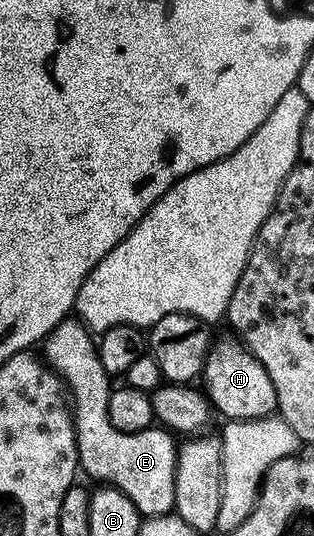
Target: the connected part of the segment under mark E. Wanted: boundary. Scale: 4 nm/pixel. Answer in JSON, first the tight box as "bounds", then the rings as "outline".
{"bounds":[42,316,177,516],"outline":[[[72,316],[57,324],[42,343],[47,365],[59,375],[70,395],[72,417],[76,420],[79,469],[97,478],[97,483],[113,486],[130,496],[141,516],[173,513],[177,439],[164,428],[149,428],[142,432],[122,432],[114,428],[108,411],[114,386],[108,383],[110,376],[106,368],[102,368],[97,345],[93,331]]]}

